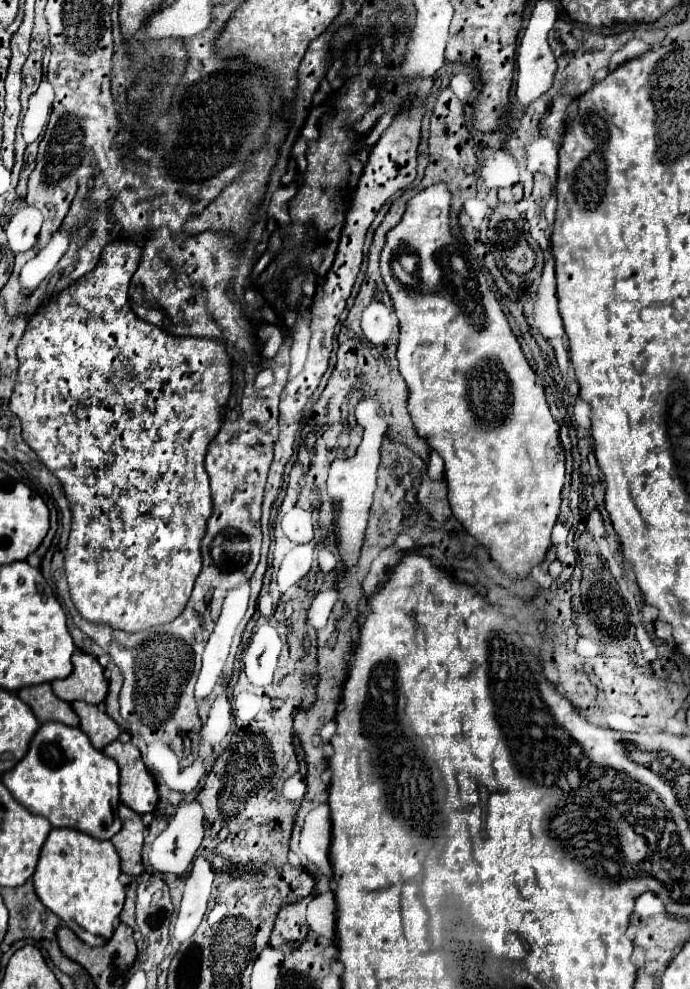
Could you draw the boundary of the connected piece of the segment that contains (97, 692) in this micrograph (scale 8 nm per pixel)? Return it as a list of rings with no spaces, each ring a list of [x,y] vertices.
[[[76,653],[72,657],[72,673],[62,681],[54,681],[52,689],[62,701],[86,701],[98,705],[104,701],[108,693],[108,681],[104,677],[104,669],[96,661],[94,655]]]

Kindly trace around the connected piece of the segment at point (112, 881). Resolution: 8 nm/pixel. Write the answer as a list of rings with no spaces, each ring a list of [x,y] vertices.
[[[52,829],[42,847],[32,881],[40,901],[52,913],[56,913],[66,927],[70,927],[88,945],[104,945],[112,937],[114,921],[124,905],[124,885],[118,881],[118,877],[120,877],[120,859],[110,841],[98,841],[74,829]]]

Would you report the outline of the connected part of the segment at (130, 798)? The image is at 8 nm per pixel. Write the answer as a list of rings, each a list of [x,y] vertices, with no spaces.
[[[112,741],[102,753],[112,757],[120,767],[120,801],[140,815],[150,813],[158,803],[158,791],[154,777],[142,763],[138,747],[132,741]]]

